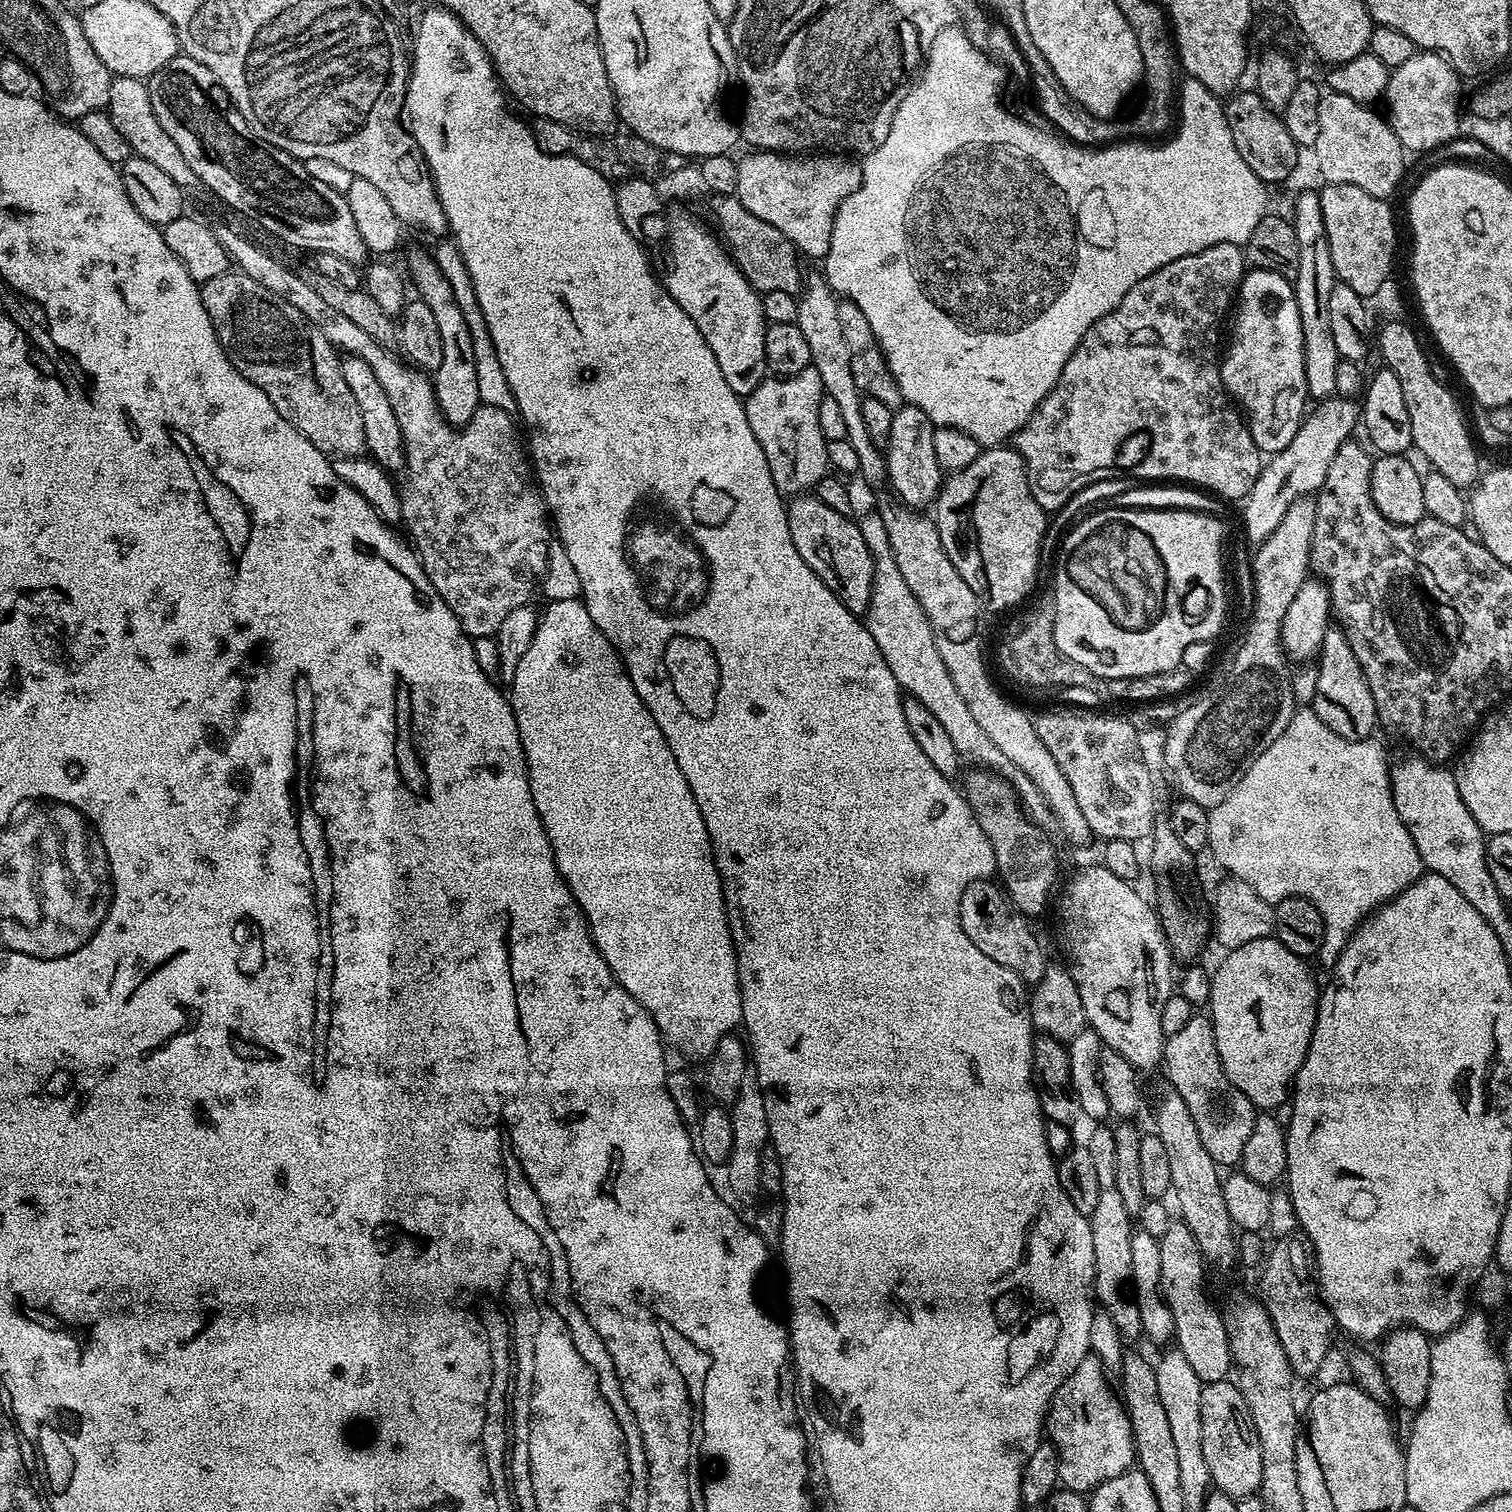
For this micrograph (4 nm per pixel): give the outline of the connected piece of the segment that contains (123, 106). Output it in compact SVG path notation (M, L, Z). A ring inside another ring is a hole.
M113 75L106 111L114 122L118 134L122 134L126 142L130 142L135 155L146 158L146 162L154 162L154 166L159 166L168 177L174 178L174 182L178 182L180 188L191 190L201 187L198 174L190 170L190 162L186 162L178 146L174 146L174 138L170 138L166 130L162 130L162 122L158 122L154 106L150 106L150 90L143 79Z

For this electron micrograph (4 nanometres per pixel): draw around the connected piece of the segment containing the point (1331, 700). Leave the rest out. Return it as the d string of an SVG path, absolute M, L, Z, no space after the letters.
M1330 626L1324 635L1324 641L1320 647L1318 657L1318 686L1317 694L1310 705L1338 734L1347 740L1367 740L1373 735L1372 732L1378 728L1378 717L1374 698L1370 694L1370 686L1362 674L1362 666L1358 658L1354 658L1354 650L1350 650L1350 642L1344 637L1339 627Z

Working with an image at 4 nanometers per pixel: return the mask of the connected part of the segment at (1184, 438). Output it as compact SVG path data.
M1218 242L1206 250L1195 252L1194 254L1186 254L1182 258L1178 258L1174 262L1170 262L1158 270L1154 270L1154 274L1150 274L1146 278L1142 278L1142 282L1138 282L1138 286L1134 286L1130 289L1130 291L1126 294L1126 298L1122 298L1122 302L1117 308L1110 310L1110 314L1106 314L1102 318L1098 318L1098 322L1094 322L1094 326L1090 326L1090 330L1086 330L1086 334L1082 338L1082 342L1078 342L1078 346L1074 350L1074 354L1070 354L1070 358L1062 370L1062 374L1058 378L1056 385L1054 385L1054 387L1050 390L1050 394L1046 394L1044 401L1042 401L1042 403L1040 403L1040 405L1034 410L1032 417L1030 417L1030 419L1017 430L1014 437L1014 448L1017 452L1019 452L1020 457L1024 460L1024 465L1028 468L1028 485L1030 486L1030 490L1034 494L1034 498L1038 502L1038 506L1042 506L1045 512L1055 514L1059 508L1066 507L1067 504L1071 502L1072 496L1078 495L1079 492L1087 486L1087 484L1096 484L1099 480L1112 480L1115 476L1137 476L1137 478L1140 479L1137 481L1140 482L1187 482L1189 485L1199 486L1201 489L1215 494L1217 497L1223 498L1225 501L1237 500L1237 502L1240 502L1247 497L1248 491L1254 486L1254 482L1260 473L1260 469L1262 467L1262 453L1260 451L1260 447L1254 442L1252 431L1248 428L1245 417L1241 415L1238 411L1237 405L1230 399L1224 386L1224 380L1220 377L1220 361L1222 359L1222 352L1220 349L1222 344L1222 336L1220 340L1220 323L1223 322L1224 315L1226 315L1227 312L1229 315L1230 309L1233 307L1234 301L1237 299L1240 284L1244 280L1245 271L1246 257L1244 255L1243 247L1238 244L1231 244L1230 242Z

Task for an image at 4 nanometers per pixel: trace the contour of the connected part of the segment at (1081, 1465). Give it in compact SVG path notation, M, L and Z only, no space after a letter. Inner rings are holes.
M1095 1354L1085 1356L1064 1379L1046 1417L1046 1436L1060 1454L1059 1483L1071 1492L1091 1493L1102 1482L1118 1478L1137 1463L1131 1418L1121 1397L1112 1393L1109 1373Z

